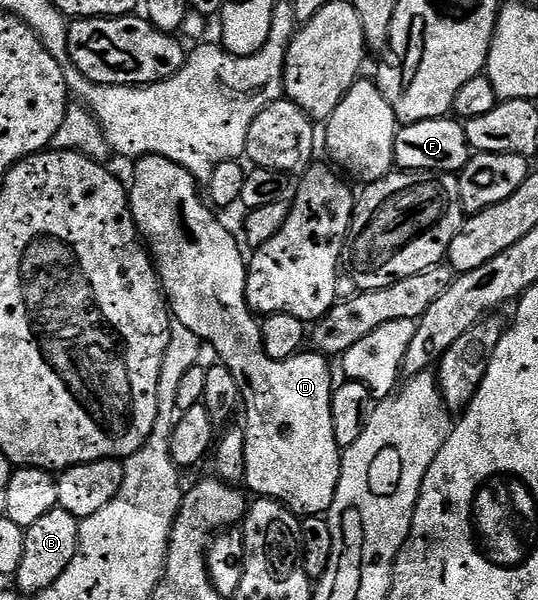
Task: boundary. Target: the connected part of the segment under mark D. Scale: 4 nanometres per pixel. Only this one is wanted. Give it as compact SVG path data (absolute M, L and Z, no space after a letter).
M143 156L134 164L137 165L133 168L133 185L130 183L127 188L129 209L133 211L144 243L151 246L172 319L183 322L183 326L187 326L187 330L206 345L213 344L214 350L221 355L218 356L220 363L226 364L241 384L247 450L244 483L249 484L248 491L257 492L253 494L258 497L278 501L302 517L328 513L335 498L343 455L331 426L335 379L329 373L330 361L316 350L302 350L286 360L272 360L265 353L258 317L245 301L244 287L239 286L247 275L246 253L241 253L239 240L237 245L236 238L213 217L214 209L197 197L199 181L186 168L162 156Z

